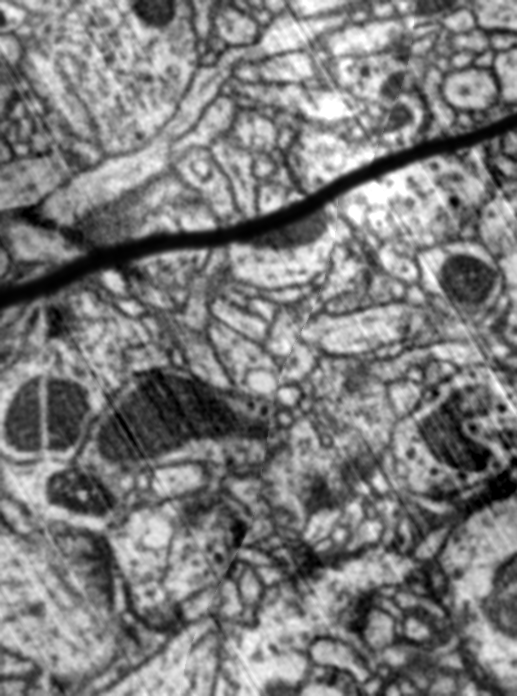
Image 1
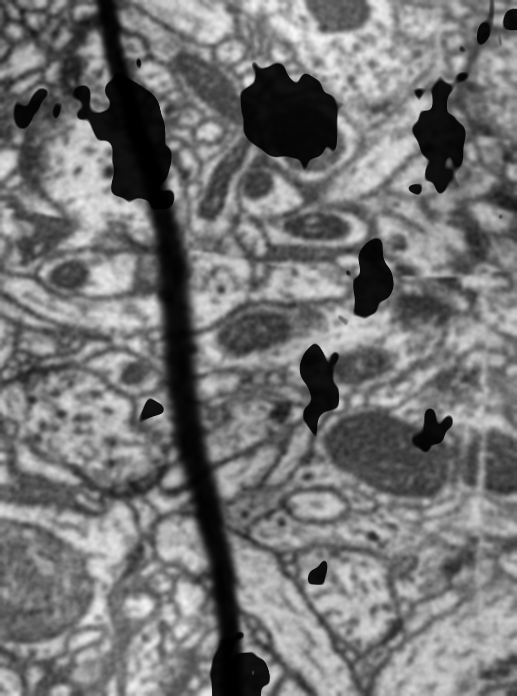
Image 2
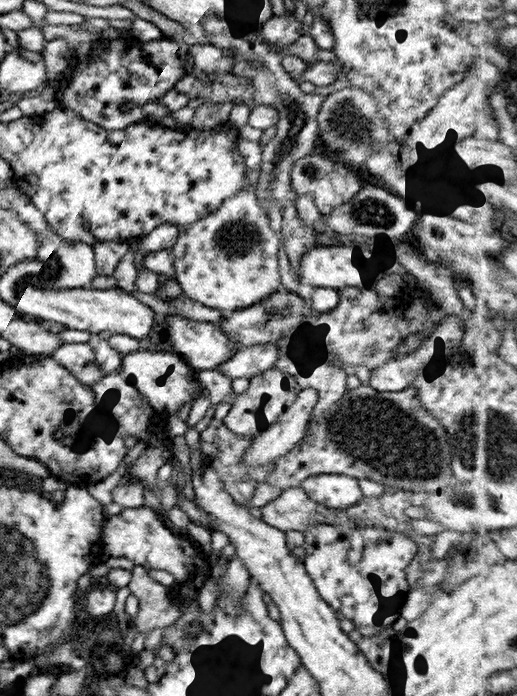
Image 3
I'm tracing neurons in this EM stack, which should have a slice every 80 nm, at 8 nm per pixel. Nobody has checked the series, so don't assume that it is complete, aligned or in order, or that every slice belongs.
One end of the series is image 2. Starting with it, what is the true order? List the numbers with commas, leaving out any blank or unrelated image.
2, 3, 1

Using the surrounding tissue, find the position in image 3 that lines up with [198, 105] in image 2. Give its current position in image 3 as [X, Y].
[245, 92]

